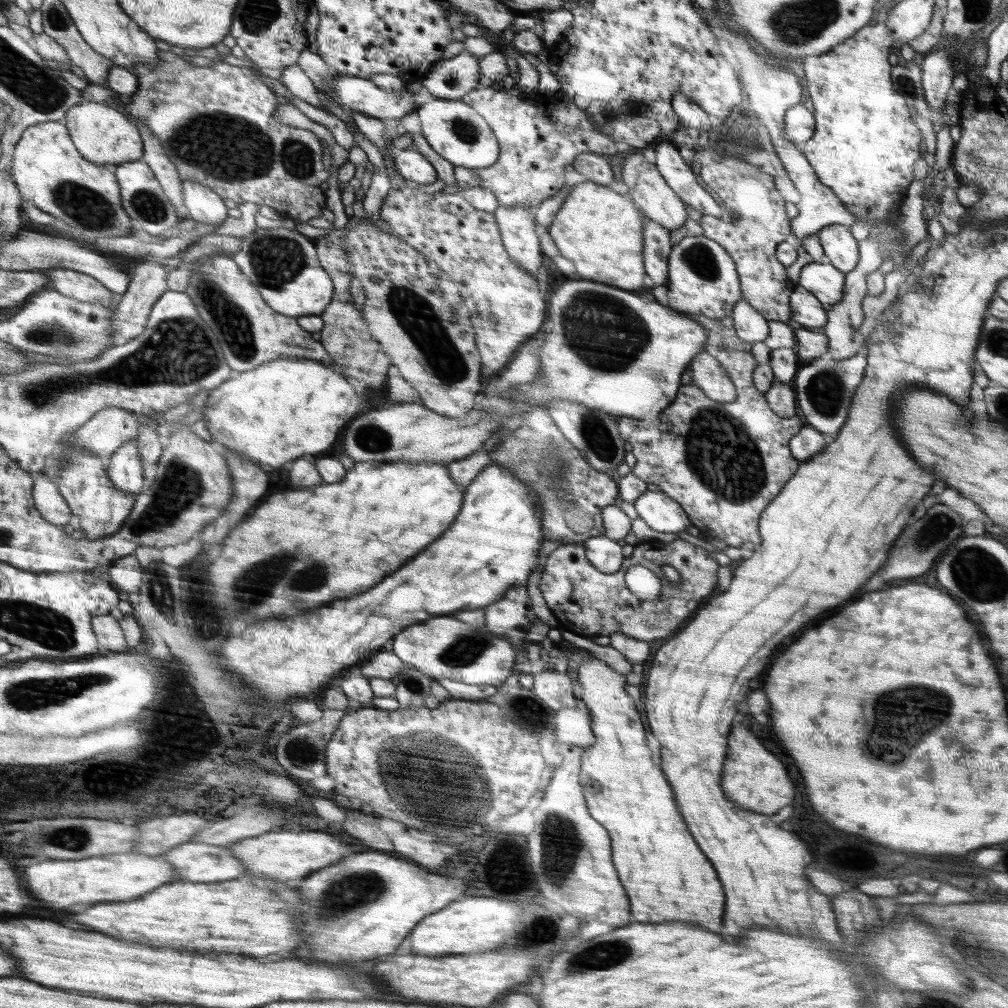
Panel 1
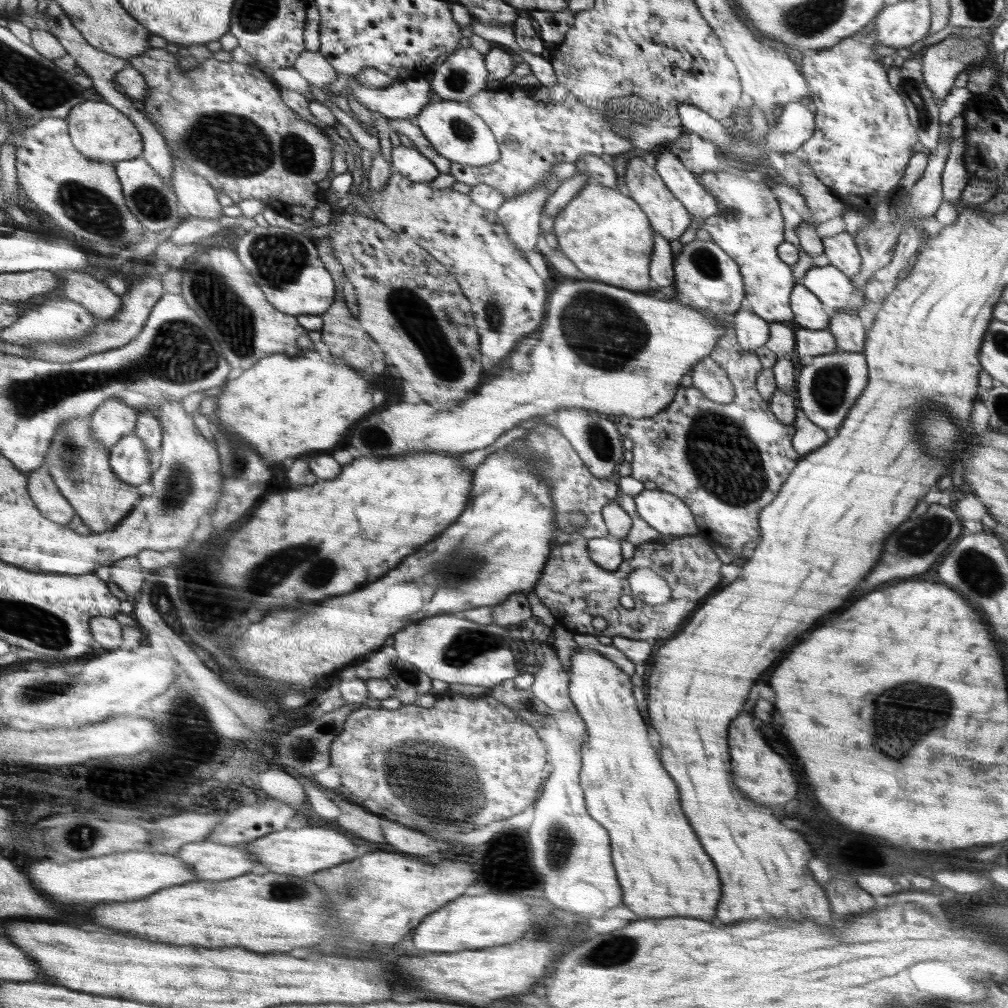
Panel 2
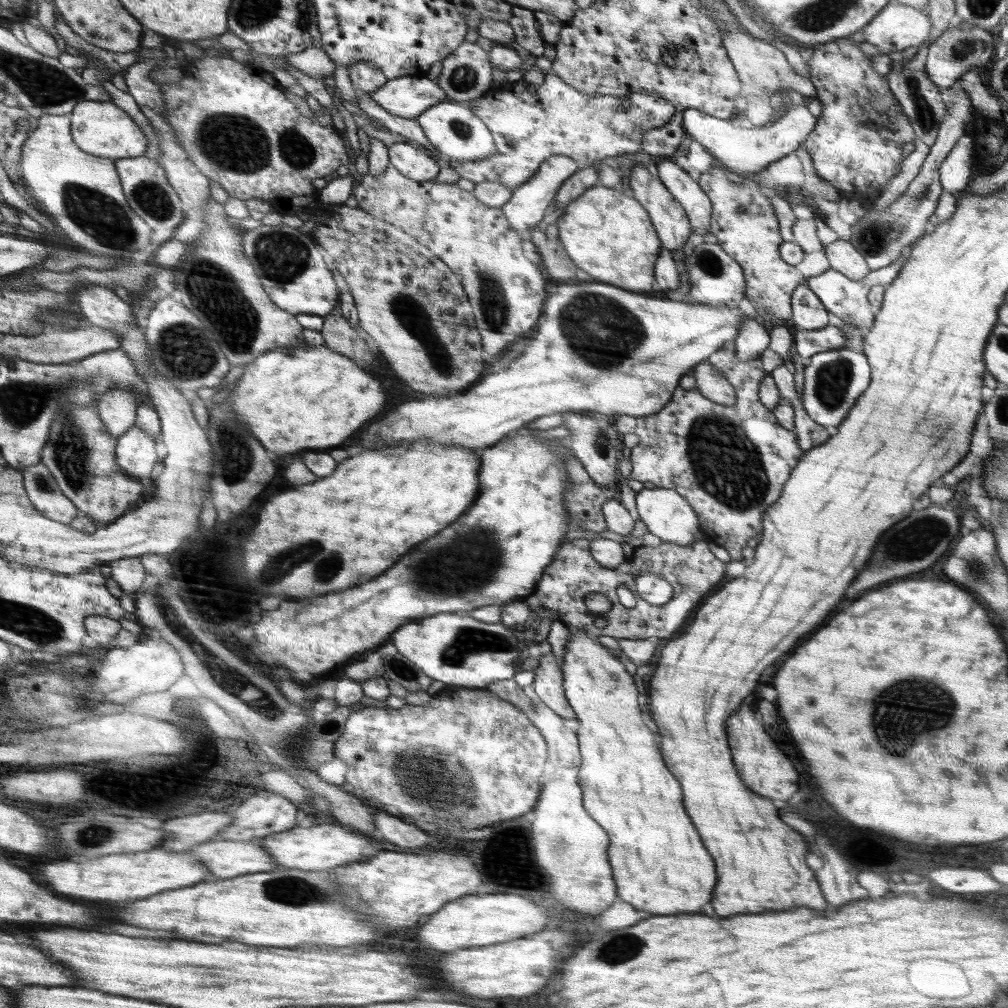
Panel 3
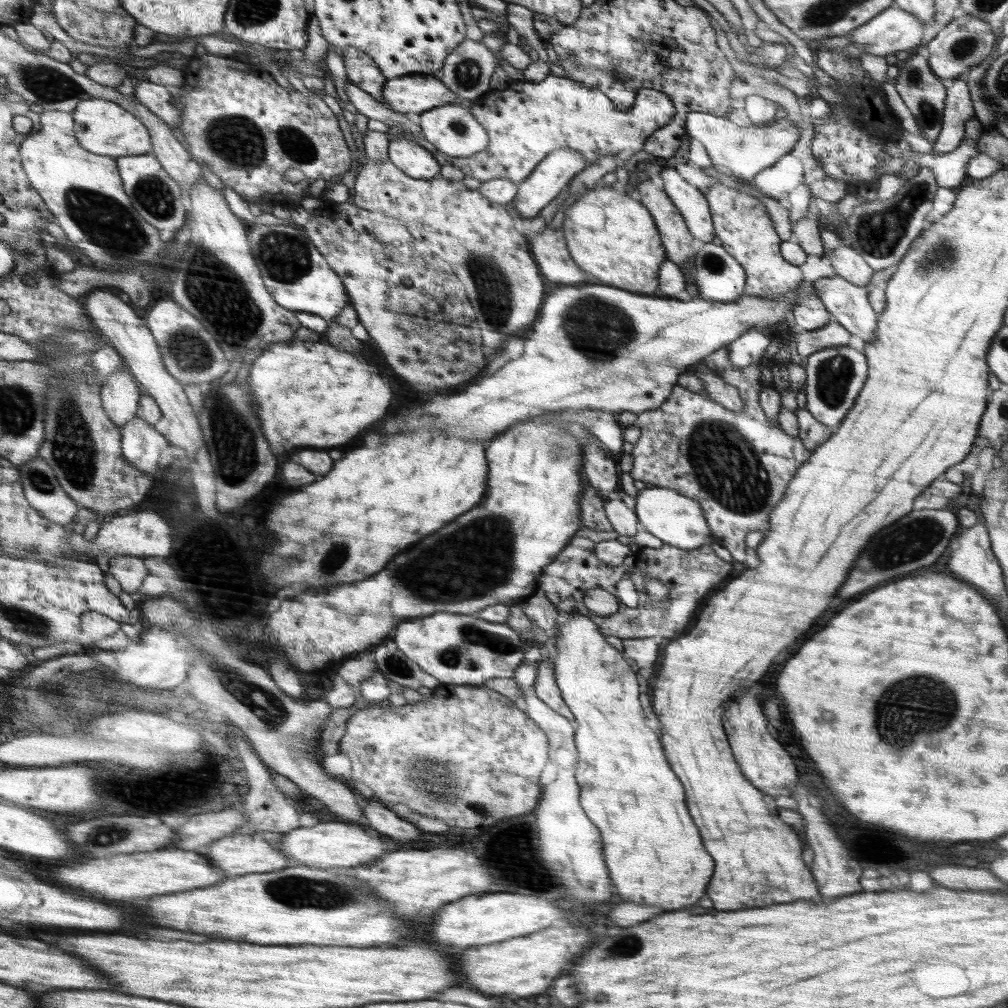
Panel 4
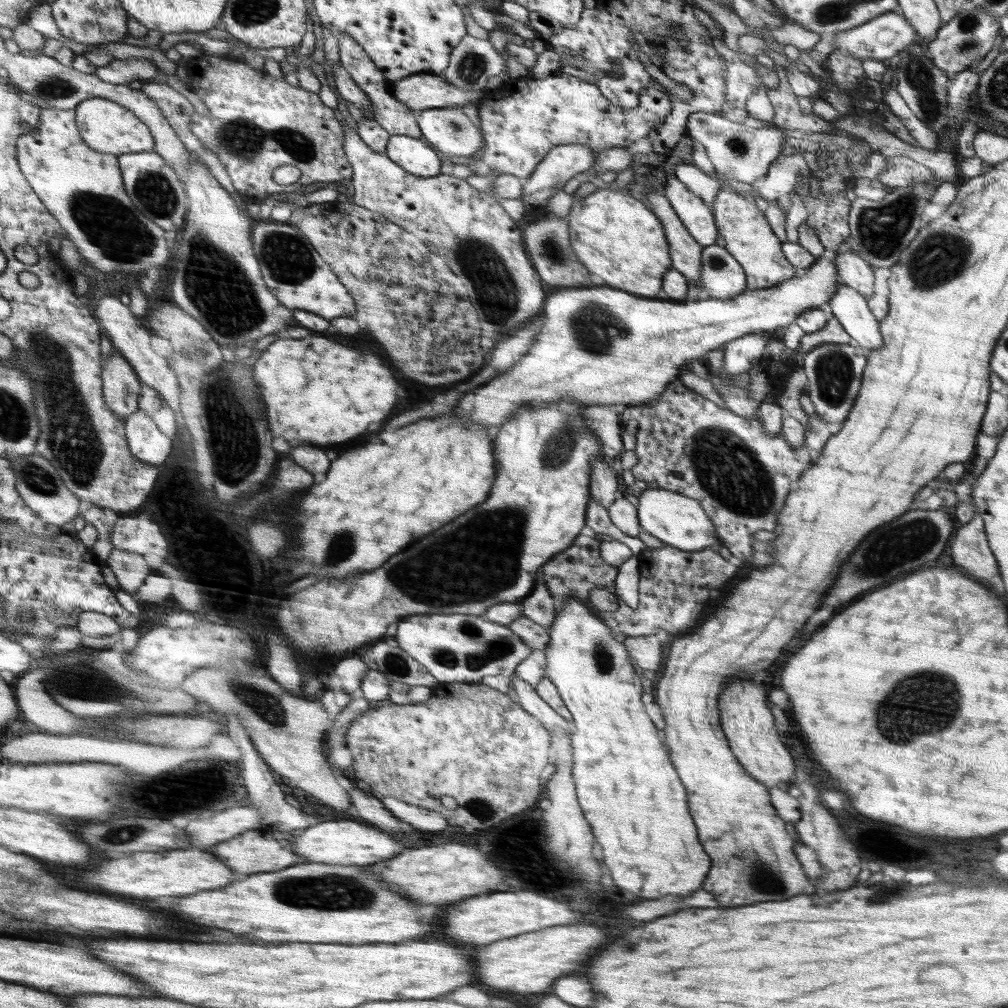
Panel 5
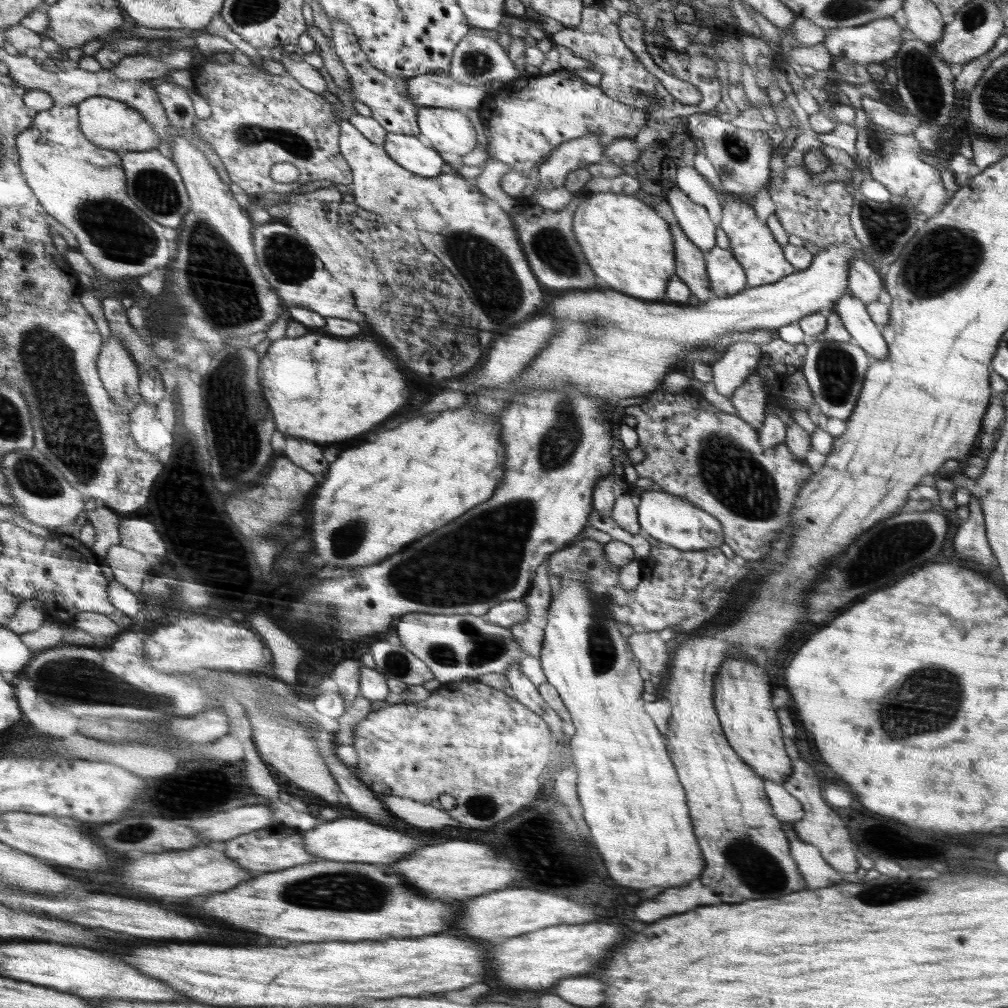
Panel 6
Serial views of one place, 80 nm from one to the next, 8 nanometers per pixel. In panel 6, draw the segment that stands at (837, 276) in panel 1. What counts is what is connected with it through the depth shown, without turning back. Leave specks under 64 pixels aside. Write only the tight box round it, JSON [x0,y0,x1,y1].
[832,292,888,359]

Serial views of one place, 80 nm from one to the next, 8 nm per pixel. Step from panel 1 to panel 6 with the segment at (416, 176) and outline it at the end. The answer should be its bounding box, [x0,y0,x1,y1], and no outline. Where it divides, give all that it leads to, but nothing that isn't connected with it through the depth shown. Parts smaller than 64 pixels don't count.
[383,133,444,177]

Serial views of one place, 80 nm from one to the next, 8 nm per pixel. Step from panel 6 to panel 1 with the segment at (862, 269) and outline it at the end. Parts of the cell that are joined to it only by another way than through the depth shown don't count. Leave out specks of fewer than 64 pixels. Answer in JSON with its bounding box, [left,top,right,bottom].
[818,224,859,273]

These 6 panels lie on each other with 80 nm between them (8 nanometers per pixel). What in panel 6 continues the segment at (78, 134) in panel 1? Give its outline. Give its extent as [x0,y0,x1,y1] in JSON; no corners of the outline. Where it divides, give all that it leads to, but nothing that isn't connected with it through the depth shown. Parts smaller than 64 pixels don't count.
[78,96,160,154]

